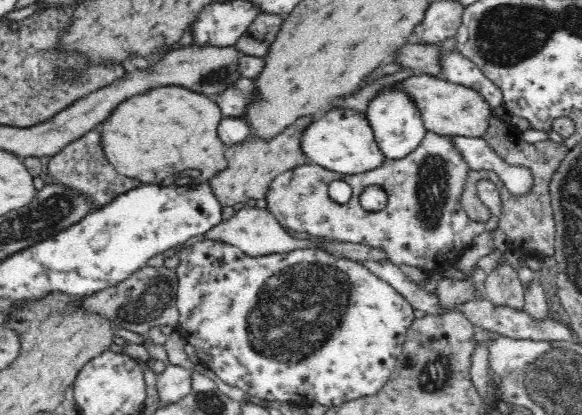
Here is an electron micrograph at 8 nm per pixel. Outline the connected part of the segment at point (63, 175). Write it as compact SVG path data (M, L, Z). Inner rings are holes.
M99 127L87 131L81 138L68 144L61 152L50 157L45 167L48 173L44 176L46 183L57 184L68 190L73 190L78 196L84 196L90 202L90 211L101 210L121 194L135 190L141 186L139 180L131 180L115 172L113 165L105 158L101 148Z

